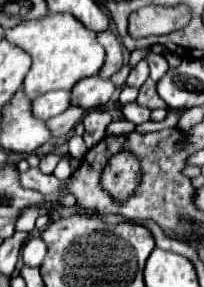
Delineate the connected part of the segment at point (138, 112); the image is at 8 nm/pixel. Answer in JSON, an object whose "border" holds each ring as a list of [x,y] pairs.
{"border":[[[137,102],[123,104],[123,106],[121,106],[121,112],[123,112],[123,116],[125,116],[129,122],[135,122],[135,124],[147,122],[147,120],[149,120],[149,114],[151,114],[151,110],[139,106]]]}

